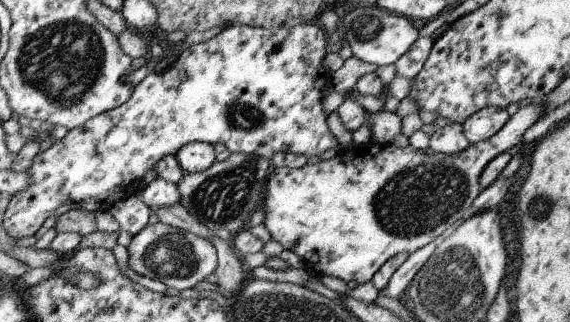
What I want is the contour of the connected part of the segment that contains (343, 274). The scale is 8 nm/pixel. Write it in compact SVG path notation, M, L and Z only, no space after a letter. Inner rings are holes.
M522 104L506 124L488 140L470 144L462 154L434 154L428 150L414 150L412 146L396 148L392 142L386 146L368 142L366 146L352 146L338 156L328 160L312 160L302 168L272 168L266 180L266 194L262 204L262 224L270 232L270 238L276 240L284 250L294 252L316 276L334 276L344 280L346 284L352 280L356 284L364 284L372 280L378 268L392 256L402 252L416 252L426 244L438 240L446 230L452 230L460 220L466 218L470 204L482 192L478 178L482 170L492 162L498 154L522 142L522 134L530 128L538 118L548 114L542 104Z

